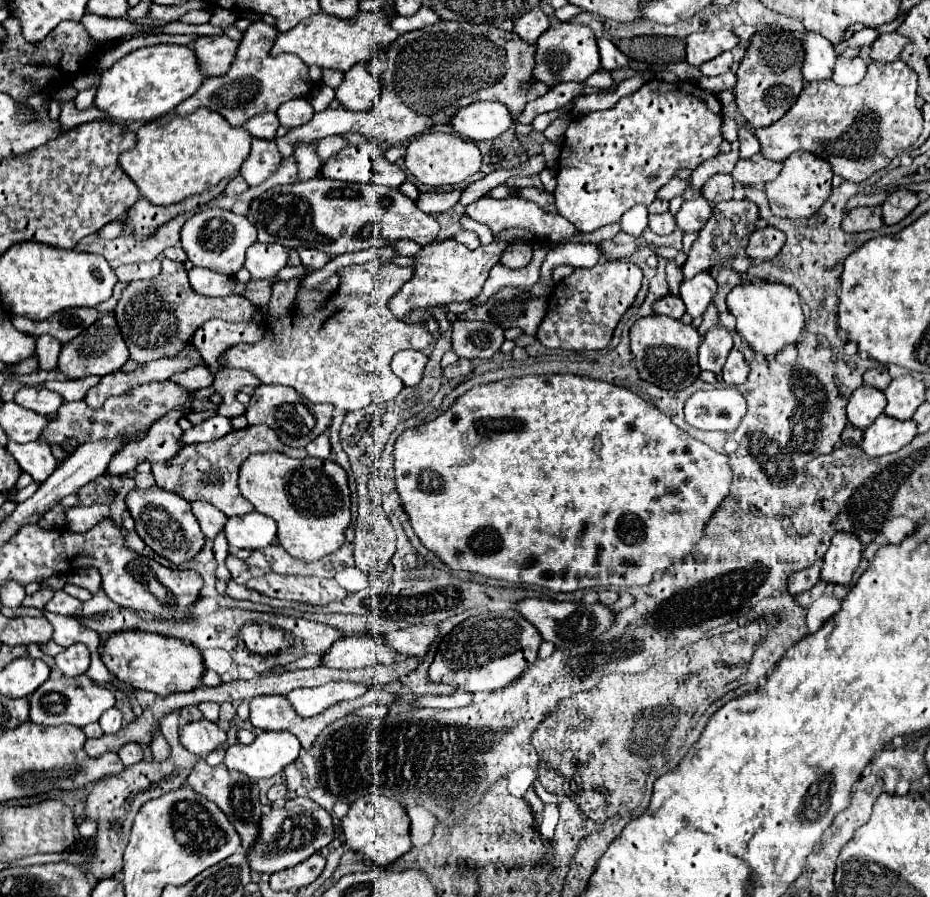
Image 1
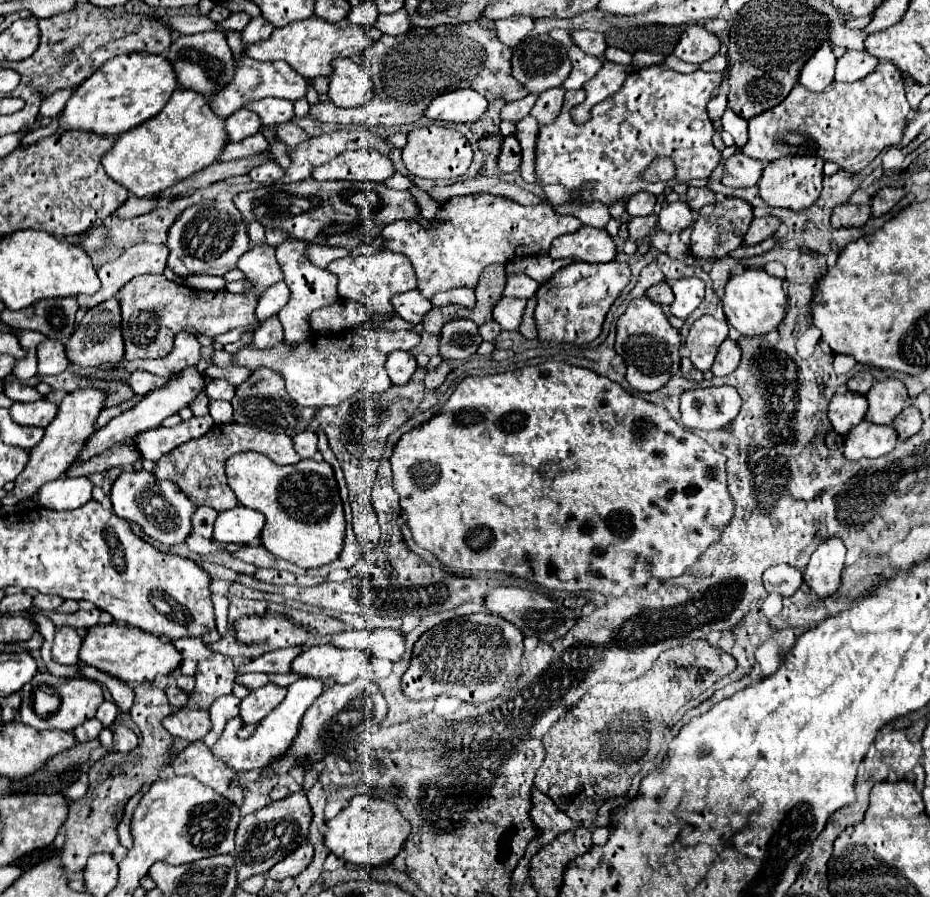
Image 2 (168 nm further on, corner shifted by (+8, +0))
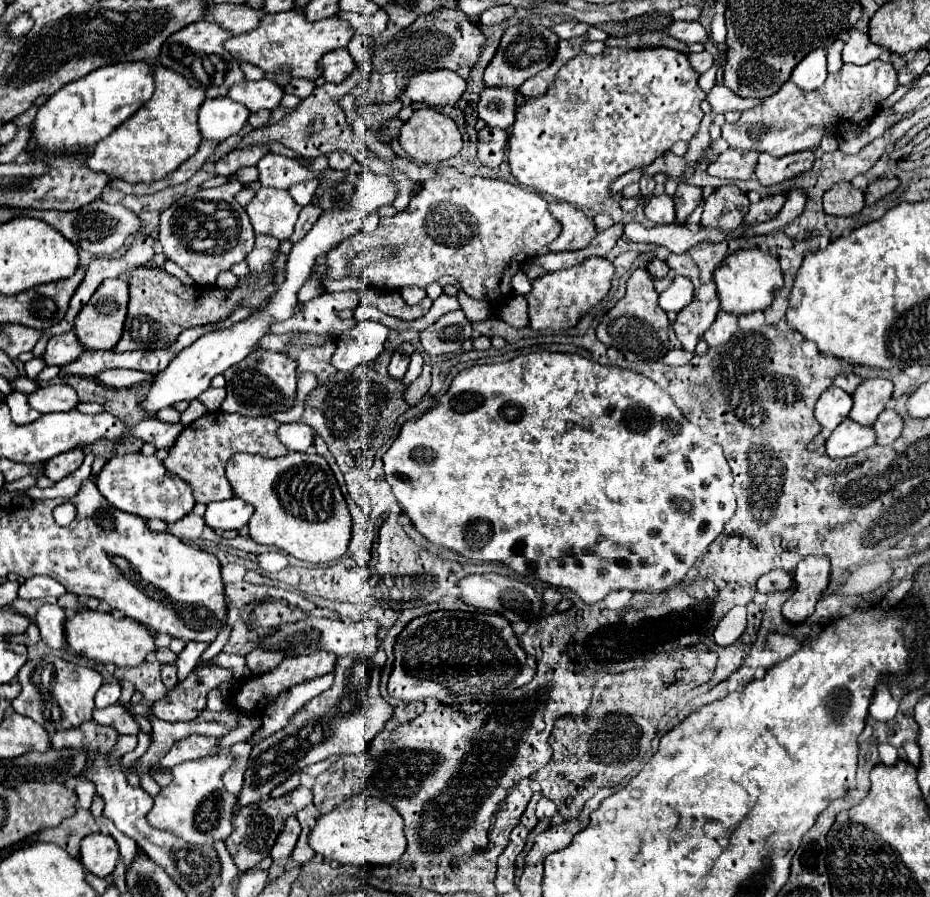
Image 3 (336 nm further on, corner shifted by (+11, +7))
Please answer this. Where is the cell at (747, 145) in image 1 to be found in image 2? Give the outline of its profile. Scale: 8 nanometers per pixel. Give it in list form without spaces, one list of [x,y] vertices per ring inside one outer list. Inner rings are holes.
[[[726,109],[726,113],[722,115],[722,127],[734,137],[736,147],[742,147],[742,143],[746,143],[746,139],[748,139],[748,123],[740,115],[736,115],[732,109]]]

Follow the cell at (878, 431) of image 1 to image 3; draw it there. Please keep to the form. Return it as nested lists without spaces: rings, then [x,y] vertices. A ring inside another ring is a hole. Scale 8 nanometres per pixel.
[[[851,418],[843,420],[827,438],[825,452],[831,458],[847,458],[857,454],[859,450],[865,450],[877,442],[877,434],[873,428],[855,424]]]

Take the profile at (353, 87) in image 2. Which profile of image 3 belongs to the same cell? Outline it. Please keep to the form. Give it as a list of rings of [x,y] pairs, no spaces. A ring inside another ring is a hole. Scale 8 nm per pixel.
[[[345,48],[327,52],[321,58],[321,66],[323,66],[325,82],[333,82],[333,84],[341,84],[343,80],[347,80],[347,76],[351,76],[351,72],[355,72],[355,60]]]

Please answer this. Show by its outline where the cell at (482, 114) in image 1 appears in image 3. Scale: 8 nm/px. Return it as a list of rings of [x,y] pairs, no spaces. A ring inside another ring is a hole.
[[[451,70],[419,72],[409,80],[405,96],[413,102],[425,104],[429,108],[455,106],[467,92],[467,80]]]

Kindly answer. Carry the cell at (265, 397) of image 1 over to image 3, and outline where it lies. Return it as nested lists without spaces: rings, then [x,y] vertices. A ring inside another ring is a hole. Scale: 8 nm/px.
[[[257,350],[251,352],[243,362],[227,368],[223,374],[227,380],[227,398],[221,404],[223,412],[237,412],[241,416],[269,416],[273,412],[283,412],[293,408],[297,392],[297,372],[295,362],[285,354]]]

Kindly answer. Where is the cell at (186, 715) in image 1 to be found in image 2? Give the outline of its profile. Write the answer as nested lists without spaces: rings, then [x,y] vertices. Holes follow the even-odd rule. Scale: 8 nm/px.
[[[170,685],[170,687],[166,687],[166,697],[168,697],[170,705],[176,707],[176,709],[186,707],[186,703],[188,703],[188,695],[186,695],[178,685]]]

